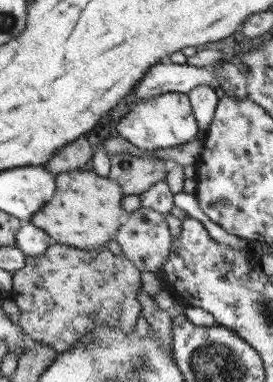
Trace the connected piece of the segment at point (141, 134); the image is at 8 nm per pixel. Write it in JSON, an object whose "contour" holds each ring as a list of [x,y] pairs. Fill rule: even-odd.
{"contour":[[[167,92],[135,101],[117,120],[115,130],[119,137],[123,137],[129,145],[135,146],[135,149],[152,153],[156,149],[169,149],[186,144],[196,136],[198,126],[188,96]]]}

